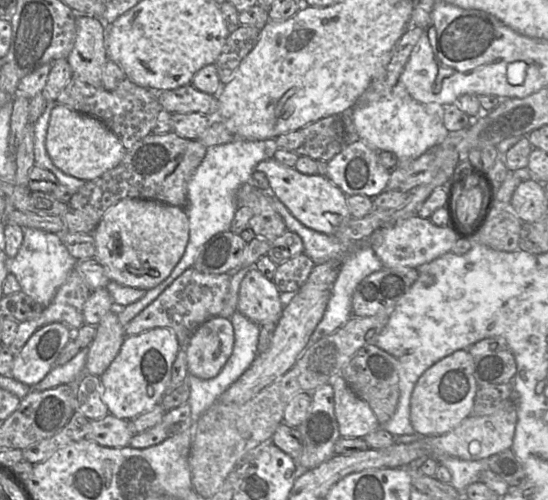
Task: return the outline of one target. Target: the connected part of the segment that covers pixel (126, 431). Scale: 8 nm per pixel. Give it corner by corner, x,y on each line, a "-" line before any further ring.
110,413
100,420
90,420
85,439
105,447
126,447
133,437
132,423

